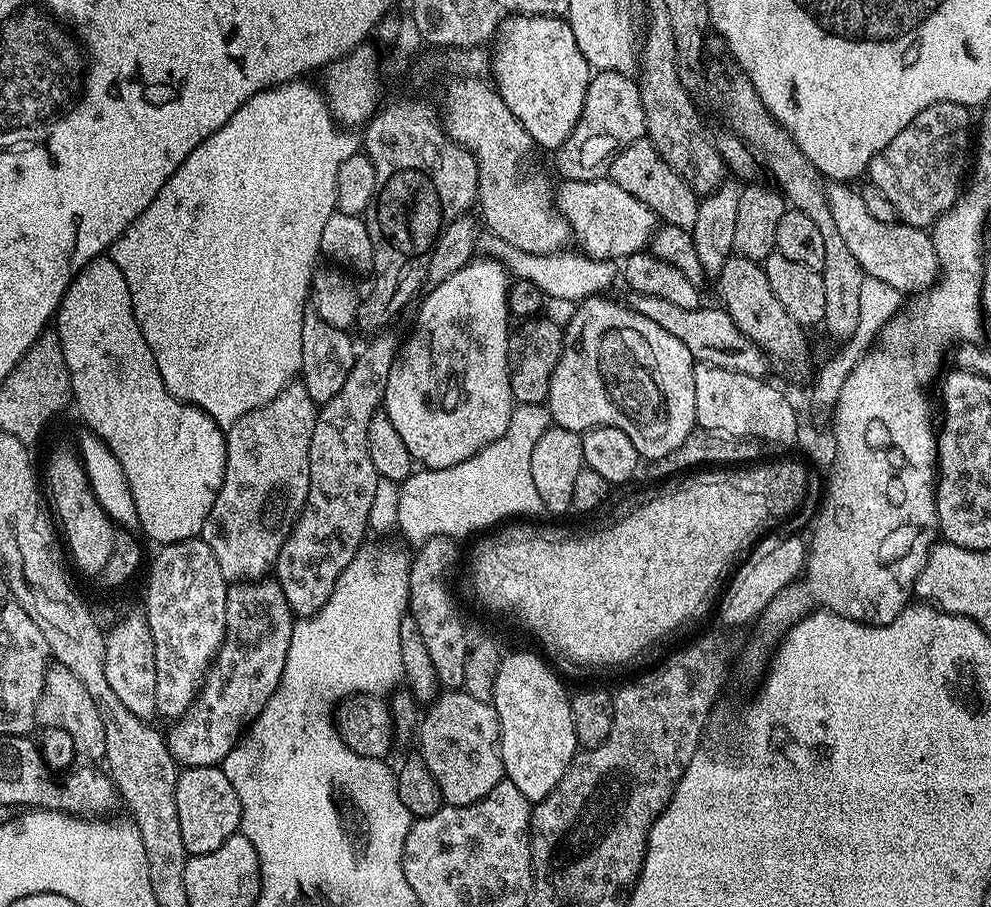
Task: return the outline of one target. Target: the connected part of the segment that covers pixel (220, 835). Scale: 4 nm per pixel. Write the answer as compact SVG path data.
M223 767L184 768L177 778L176 804L178 826L188 854L201 856L218 850L240 826L240 799Z

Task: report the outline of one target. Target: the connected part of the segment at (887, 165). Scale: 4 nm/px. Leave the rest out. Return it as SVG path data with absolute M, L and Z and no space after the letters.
M937 102L926 106L906 130L894 137L894 142L890 142L886 150L874 154L867 179L890 198L903 223L931 229L936 219L951 210L960 197L970 168L970 149L974 144L974 120L968 116L971 116L969 109L963 104Z

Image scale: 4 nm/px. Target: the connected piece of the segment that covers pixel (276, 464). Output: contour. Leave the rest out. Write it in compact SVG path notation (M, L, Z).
M293 382L282 389L273 400L240 416L226 432L228 453L226 470L220 493L204 523L202 538L214 550L224 579L229 582L247 582L267 577L276 567L282 546L292 532L302 509L308 503L310 490L310 442L316 425L318 406L304 389L303 383Z

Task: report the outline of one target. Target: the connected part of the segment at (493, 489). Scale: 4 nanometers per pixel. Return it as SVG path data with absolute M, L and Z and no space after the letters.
M522 404L512 409L512 420L508 423L508 428L501 434L500 437L493 442L493 444L487 444L480 451L474 453L468 460L462 461L460 464L455 464L449 468L433 468L431 470L416 470L407 480L403 481L399 485L397 481L379 477L375 486L374 499L371 502L370 514L368 515L369 529L374 533L376 532L388 532L397 522L400 523L400 532L408 540L416 540L415 542L423 542L434 538L435 536L450 536L453 538L459 537L459 532L480 532L491 529L493 526L499 525L501 522L507 521L509 518L532 518L536 511L541 511L542 505L540 503L540 495L538 490L534 486L534 478L532 477L532 455L534 454L534 446L538 442L538 438L542 438L542 434L553 423L552 413L548 411L544 404Z

